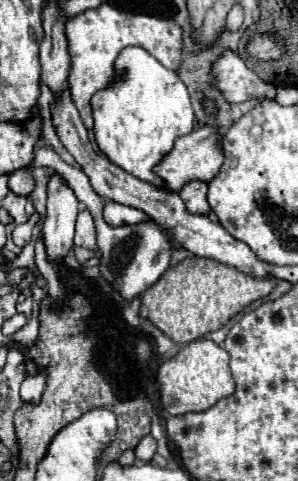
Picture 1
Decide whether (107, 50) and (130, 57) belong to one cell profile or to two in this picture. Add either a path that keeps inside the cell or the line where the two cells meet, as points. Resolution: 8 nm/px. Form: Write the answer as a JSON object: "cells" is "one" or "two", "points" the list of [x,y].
{"cells":"two","points":[[100,90],[106,87],[113,79],[115,73],[113,64],[116,57],[122,49],[129,46],[143,47],[168,69]]}

